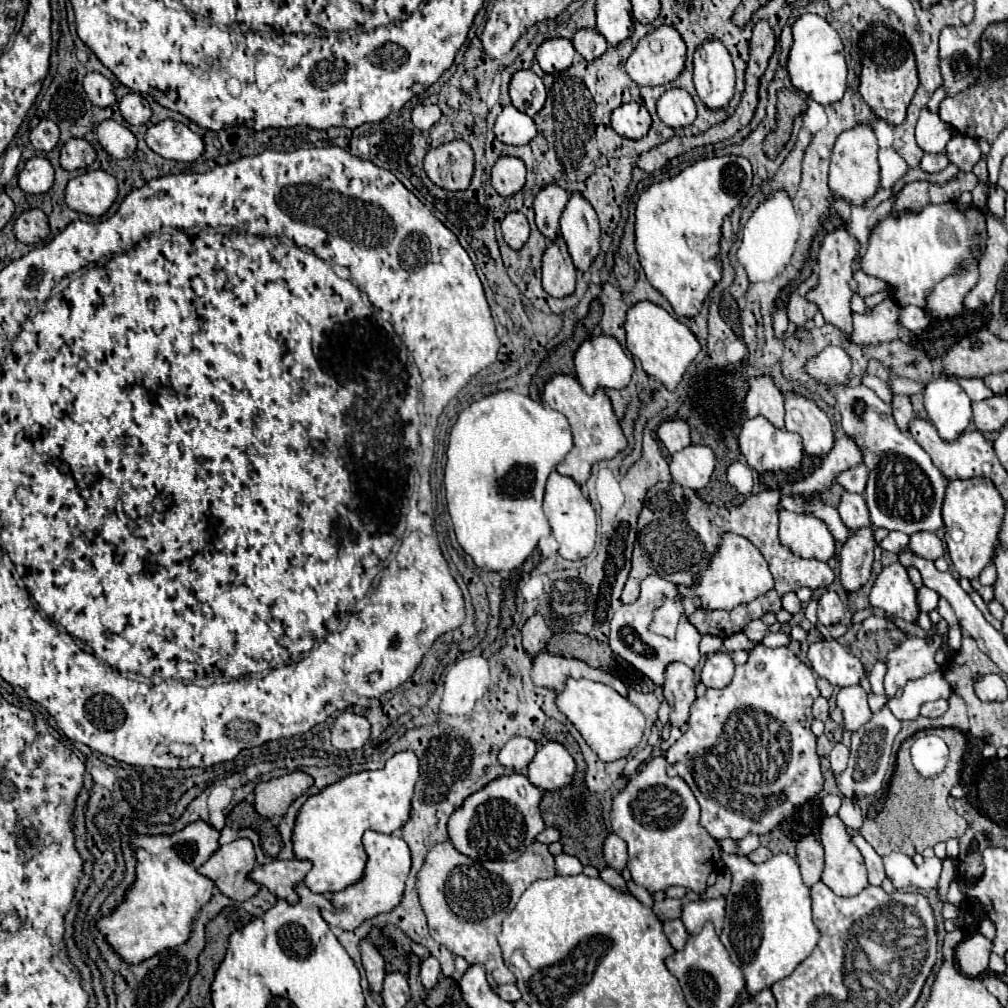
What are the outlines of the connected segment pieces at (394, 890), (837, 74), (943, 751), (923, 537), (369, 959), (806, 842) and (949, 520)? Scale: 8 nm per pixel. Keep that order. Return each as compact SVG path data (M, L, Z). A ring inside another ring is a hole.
M366 831L362 841L368 855L364 875L356 883L348 885L346 889L332 893L332 899L330 899L336 909L340 927L346 931L356 929L356 925L374 917L376 913L386 913L394 909L400 903L400 897L404 893L404 881L410 873L410 849L402 837L384 835L378 831Z
M804 13L792 25L792 39L794 41L788 55L788 73L792 85L820 105L830 105L842 99L846 91L846 59L844 45L832 25L816 13Z
M920 735L910 751L912 751L912 763L922 777L938 775L948 759L948 747L936 735Z
M928 531L914 533L914 535L910 537L908 547L910 547L914 553L920 553L922 557L932 559L932 561L936 561L938 557L942 557L942 555L944 555L942 541L940 541L934 533L928 533Z
M362 939L358 947L360 947L362 965L364 965L370 989L374 993L380 993L382 991L382 981L384 981L384 975L386 975L386 971L384 971L384 959L382 959L382 955L378 953L378 949L368 939Z
M804 835L796 843L796 859L800 863L800 871L804 877L804 883L812 887L820 881L820 873L824 867L824 847L816 835Z
M972 477L972 479L948 479L944 505L944 541L948 545L950 559L956 571L966 577L978 577L984 565L988 565L994 557L994 547L998 545L998 529L1004 517L1004 499L998 493L996 485L986 477Z

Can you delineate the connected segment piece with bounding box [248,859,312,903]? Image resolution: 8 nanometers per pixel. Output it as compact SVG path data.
M270 861L262 867L256 867L248 877L266 887L278 899L286 899L288 903L296 903L298 895L294 893L294 885L302 883L304 875L312 867L310 861Z

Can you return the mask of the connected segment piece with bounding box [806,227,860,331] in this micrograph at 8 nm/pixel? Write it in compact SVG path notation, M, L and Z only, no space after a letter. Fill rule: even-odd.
M840 227L840 229L834 229L832 233L828 233L820 245L820 251L818 251L818 285L808 291L808 301L816 303L818 309L822 311L824 319L832 325L836 325L838 329L852 329L852 311L850 311L850 297L852 293L856 291L856 281L852 277L852 263L854 259L858 257L858 249L860 249L860 243L858 239L848 233L848 229Z

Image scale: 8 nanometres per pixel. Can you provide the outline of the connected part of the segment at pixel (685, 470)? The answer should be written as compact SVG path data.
M688 445L670 455L672 481L690 489L702 489L714 471L714 453L706 445Z

